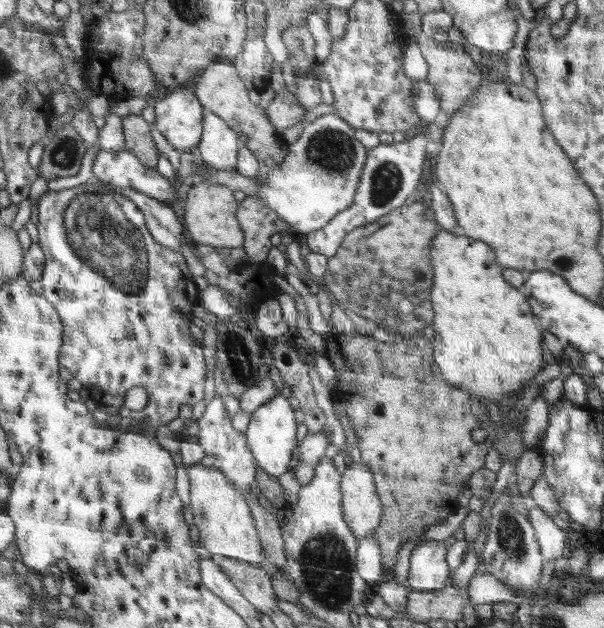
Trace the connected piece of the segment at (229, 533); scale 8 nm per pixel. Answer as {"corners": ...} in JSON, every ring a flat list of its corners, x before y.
{"corners":[[197,462,186,467,190,483,191,511,199,529,199,543,211,554,232,557,259,566,266,558,261,538,255,530,254,517,248,501,234,483,219,469]]}

